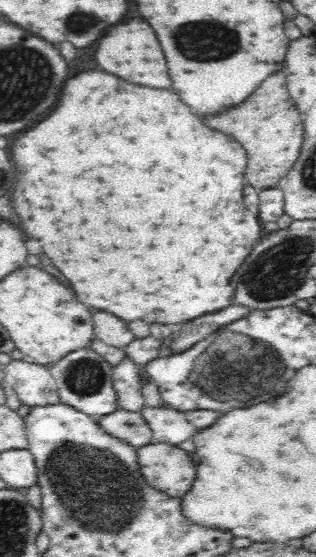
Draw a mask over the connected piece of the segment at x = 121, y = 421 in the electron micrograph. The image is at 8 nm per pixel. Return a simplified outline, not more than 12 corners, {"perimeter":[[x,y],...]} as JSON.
{"perimeter":[[117,409],[99,419],[109,432],[137,448],[152,443],[139,413]]}

